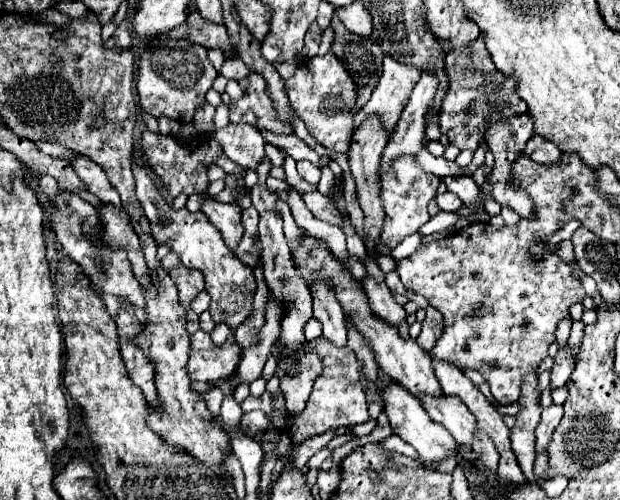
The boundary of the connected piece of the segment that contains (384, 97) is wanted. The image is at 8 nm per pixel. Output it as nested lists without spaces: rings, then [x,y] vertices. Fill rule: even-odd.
[[[384,56],[380,82],[374,88],[368,104],[362,106],[360,112],[354,116],[354,126],[358,128],[366,116],[378,114],[382,116],[386,130],[392,132],[402,114],[402,108],[406,106],[406,100],[410,98],[414,84],[418,82],[418,76],[420,76],[418,68],[402,64],[390,56]]]

